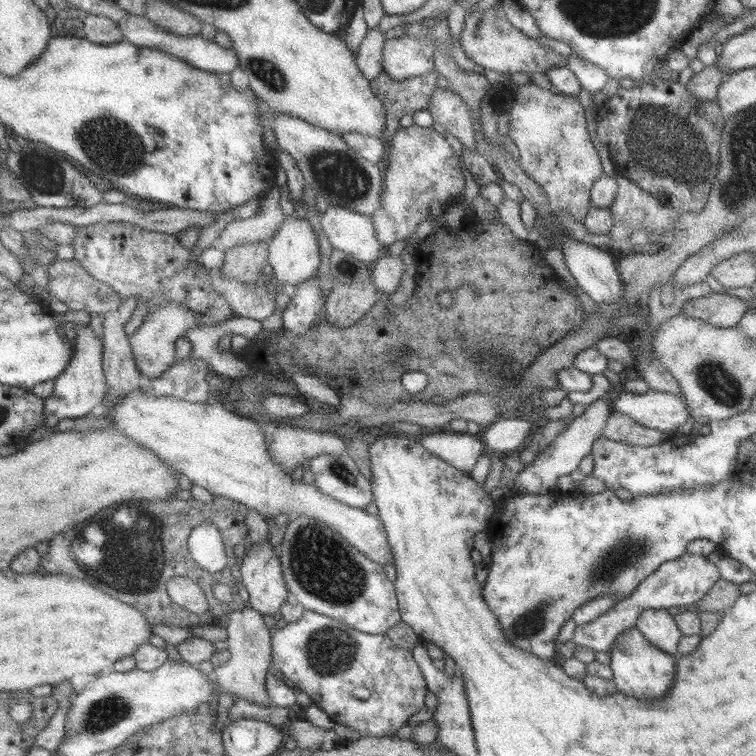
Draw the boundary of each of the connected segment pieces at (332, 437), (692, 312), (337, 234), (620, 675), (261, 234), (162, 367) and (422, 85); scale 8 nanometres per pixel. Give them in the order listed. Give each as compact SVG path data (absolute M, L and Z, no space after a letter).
M277 424L271 434L266 436L270 455L282 468L293 472L305 460L323 453L342 455L348 452L345 440L333 431L312 431L293 425Z
M712 292L707 297L685 301L680 313L713 327L731 328L738 324L743 313L750 309L749 303L739 299L737 293L716 294Z
M330 205L322 219L323 230L334 249L347 252L365 263L379 261L382 245L370 215Z
M635 627L617 633L608 650L609 668L612 670L612 681L620 693L650 701L659 699L670 689L674 681L676 656L667 654L653 646Z
M275 185L261 199L262 211L247 219L232 220L217 238L227 250L248 243L263 243L285 224L287 216L281 210L281 190Z
M175 303L161 307L159 311L146 316L141 326L130 336L137 366L145 380L163 377L164 372L174 366L178 361L176 356L178 338L185 337L187 331L197 327L199 327L199 314L187 309L187 306Z
M438 70L427 75L415 76L407 80L395 80L387 71L383 71L370 84L374 93L386 105L386 131L382 141L389 148L392 138L401 129L401 118L412 115L421 109L427 109L433 92L437 88Z

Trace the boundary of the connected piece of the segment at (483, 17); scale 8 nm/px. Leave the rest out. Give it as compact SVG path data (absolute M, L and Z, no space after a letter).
M500 5L484 10L473 11L464 15L463 32L460 36L463 53L467 54L469 60L475 61L484 70L495 70L495 72L544 72L552 66L563 66L567 58L557 55L555 51L545 49L537 43L536 39L527 37L518 29L515 29L505 19Z

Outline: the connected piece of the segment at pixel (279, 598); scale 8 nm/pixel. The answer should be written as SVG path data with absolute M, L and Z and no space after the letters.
M267 541L260 545L251 546L237 570L238 578L249 592L249 604L264 615L273 615L281 612L283 605L288 601L290 588L287 586L286 576L280 556L275 554L275 548Z

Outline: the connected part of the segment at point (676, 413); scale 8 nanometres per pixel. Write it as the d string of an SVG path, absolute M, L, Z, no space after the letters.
M617 389L611 408L629 416L635 422L661 432L676 430L677 426L687 424L689 419L686 402L667 392L647 390L644 394L634 394Z

